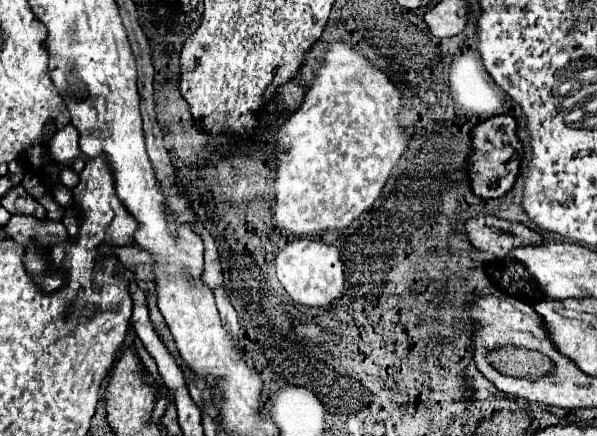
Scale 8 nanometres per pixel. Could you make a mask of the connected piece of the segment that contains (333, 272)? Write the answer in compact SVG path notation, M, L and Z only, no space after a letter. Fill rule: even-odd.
M308 238L294 240L276 256L276 274L290 298L302 306L320 308L332 304L344 290L344 266L336 246Z

